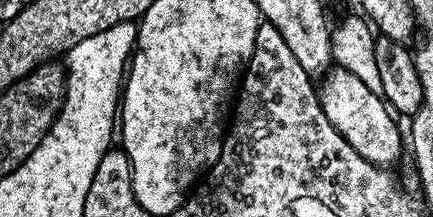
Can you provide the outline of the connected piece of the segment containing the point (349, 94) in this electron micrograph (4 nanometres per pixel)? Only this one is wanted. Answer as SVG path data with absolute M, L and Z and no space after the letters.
M341 66L328 72L324 80L318 95L329 123L333 123L335 130L346 139L349 147L353 147L353 151L357 151L357 155L369 159L369 163L374 165L391 167L405 153L405 137L399 134L399 125L394 121L396 118L387 102L380 94L369 91L361 79Z

